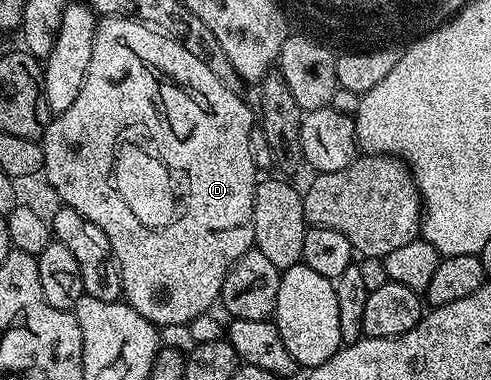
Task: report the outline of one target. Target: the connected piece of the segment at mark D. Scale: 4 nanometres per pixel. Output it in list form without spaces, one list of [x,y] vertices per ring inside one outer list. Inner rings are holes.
[[[105,16],[96,23],[93,38],[93,58],[89,58],[89,70],[85,82],[81,86],[81,94],[77,94],[77,102],[69,106],[69,110],[58,113],[50,121],[41,137],[45,162],[42,175],[47,176],[49,183],[55,187],[66,207],[77,210],[93,226],[101,226],[105,230],[105,238],[109,238],[111,251],[115,253],[115,263],[119,266],[123,283],[122,299],[141,318],[160,329],[175,328],[178,324],[187,324],[198,318],[202,312],[216,307],[219,291],[229,274],[231,267],[245,255],[255,242],[253,226],[253,206],[255,205],[255,186],[257,169],[253,162],[251,149],[251,130],[253,127],[253,108],[239,97],[234,88],[227,88],[213,70],[201,58],[197,58],[189,50],[185,50],[182,42],[172,36],[164,36],[162,32],[139,20],[127,20],[123,16]]]

